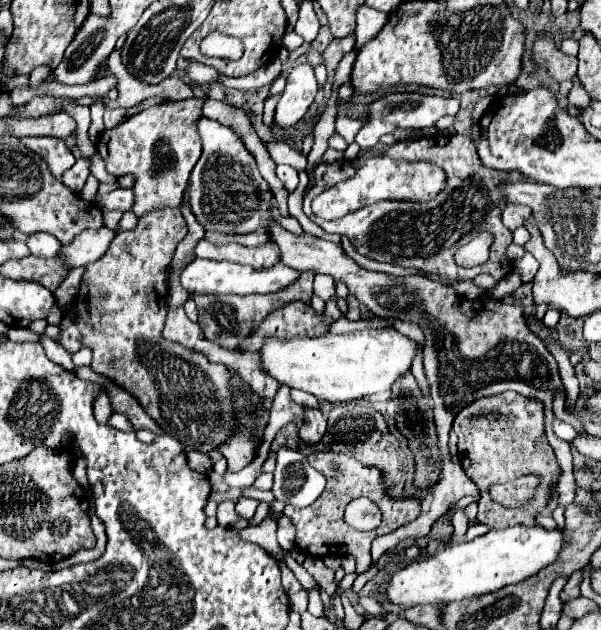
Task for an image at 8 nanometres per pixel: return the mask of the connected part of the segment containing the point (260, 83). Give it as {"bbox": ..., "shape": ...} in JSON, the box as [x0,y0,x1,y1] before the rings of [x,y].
{"bbox":[219,57,282,90],"shape":[[[278,57],[271,63],[264,65],[257,71],[240,78],[231,78],[223,74],[219,75],[221,83],[227,88],[238,90],[257,90],[265,85],[271,84],[282,70],[282,63]]]}

